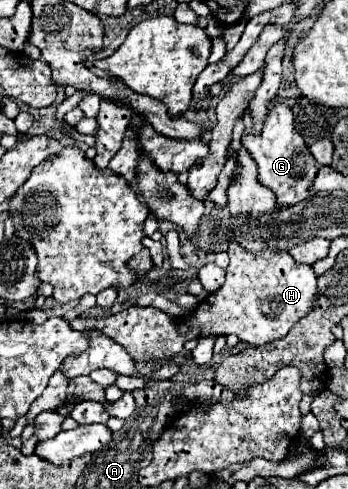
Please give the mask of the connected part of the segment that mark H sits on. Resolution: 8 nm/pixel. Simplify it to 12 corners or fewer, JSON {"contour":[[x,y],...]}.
{"contour":[[229,242],[225,284],[187,318],[131,306],[77,318],[131,358],[187,340],[285,338],[315,308],[317,278],[289,252]]}

